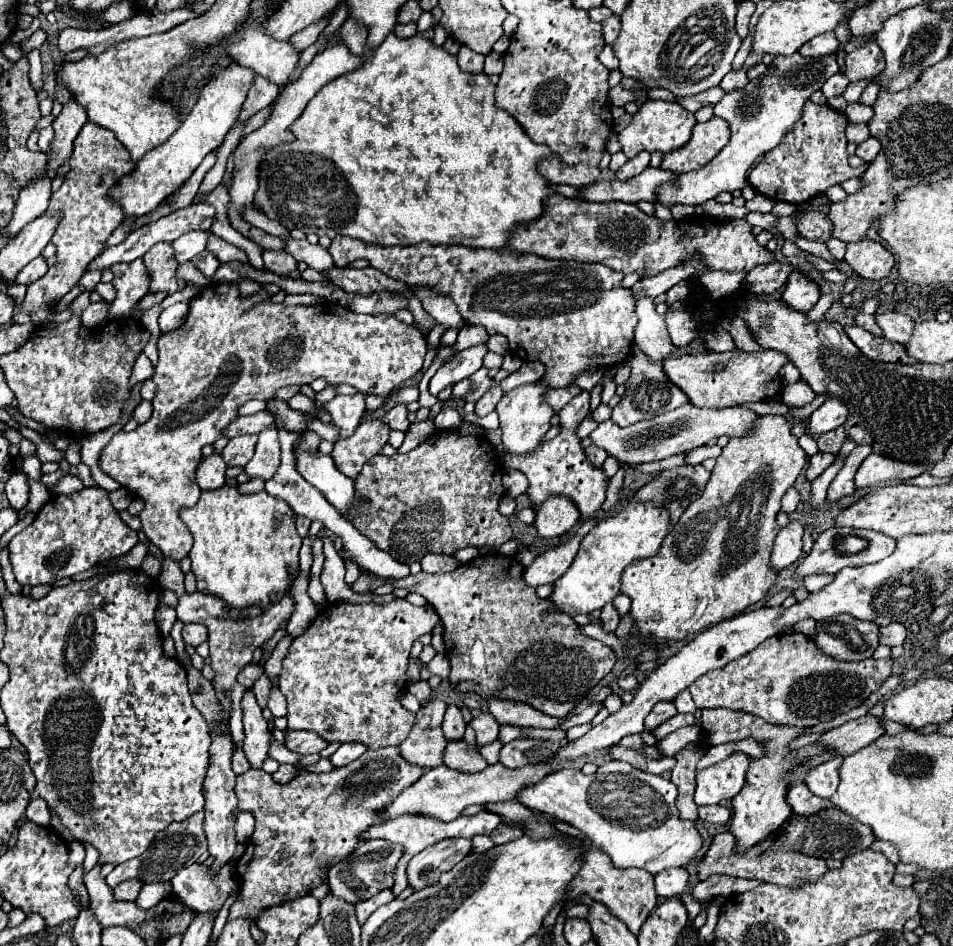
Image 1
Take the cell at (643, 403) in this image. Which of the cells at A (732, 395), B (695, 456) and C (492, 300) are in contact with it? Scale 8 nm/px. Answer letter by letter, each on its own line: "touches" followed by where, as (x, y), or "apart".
A: touches (675, 383)
B: apart
C: touches (630, 353)

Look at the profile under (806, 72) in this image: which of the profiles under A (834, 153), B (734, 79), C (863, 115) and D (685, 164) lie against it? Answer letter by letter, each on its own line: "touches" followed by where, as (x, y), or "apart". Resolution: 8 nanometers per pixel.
A: touches (778, 143)
B: touches (738, 89)
C: apart
D: touches (721, 148)

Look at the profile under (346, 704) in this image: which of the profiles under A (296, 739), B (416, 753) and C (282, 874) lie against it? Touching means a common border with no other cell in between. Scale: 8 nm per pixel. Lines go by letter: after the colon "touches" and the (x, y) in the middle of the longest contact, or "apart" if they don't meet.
A: touches (311, 731)
B: touches (411, 729)
C: touches (382, 747)

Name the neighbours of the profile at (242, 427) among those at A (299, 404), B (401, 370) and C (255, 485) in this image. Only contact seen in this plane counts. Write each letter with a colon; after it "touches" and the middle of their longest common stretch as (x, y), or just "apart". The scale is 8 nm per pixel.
A: apart
B: touches (229, 423)
C: apart

